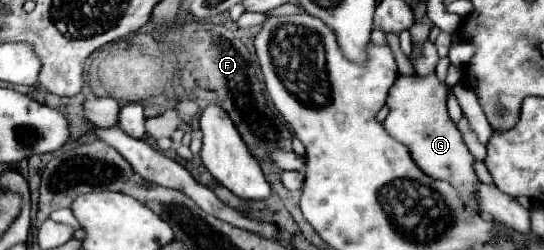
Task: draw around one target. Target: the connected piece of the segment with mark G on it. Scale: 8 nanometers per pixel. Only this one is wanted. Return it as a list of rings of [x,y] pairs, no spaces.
[[[430,73],[426,77],[400,75],[386,99],[386,103],[390,105],[390,113],[384,119],[384,127],[394,139],[410,147],[410,155],[418,163],[418,167],[422,167],[422,171],[434,175],[434,179],[450,181],[458,189],[460,197],[474,211],[478,211],[478,203],[474,199],[474,179],[476,179],[476,173],[472,169],[474,155],[468,151],[460,131],[448,117],[446,93],[448,87],[436,77],[436,73]]]

